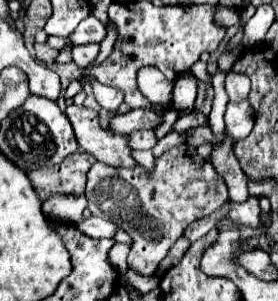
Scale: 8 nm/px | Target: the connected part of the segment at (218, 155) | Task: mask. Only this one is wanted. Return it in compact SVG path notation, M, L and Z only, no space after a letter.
M228 135L224 137L224 143L220 147L212 149L210 155L210 163L214 165L214 169L224 177L228 191L230 191L230 199L240 203L248 199L248 189L246 189L246 175L238 163L238 159L234 157L234 145L232 139L228 139Z

